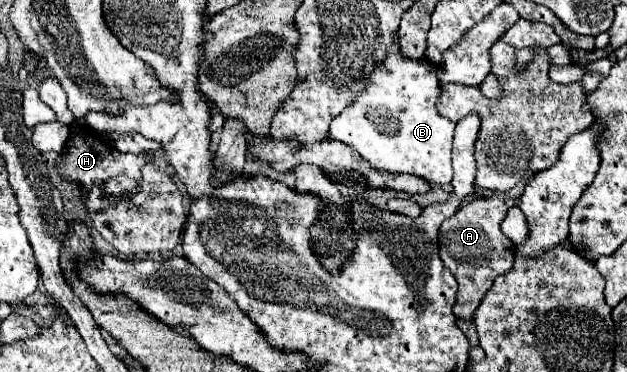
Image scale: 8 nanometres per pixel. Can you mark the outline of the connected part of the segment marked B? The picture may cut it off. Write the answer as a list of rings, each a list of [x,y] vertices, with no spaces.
[[[393,35],[393,45],[387,47],[387,55],[381,65],[371,69],[371,73],[363,79],[365,89],[361,95],[341,111],[331,121],[329,135],[333,139],[343,141],[357,149],[373,167],[383,171],[395,171],[395,173],[413,173],[425,177],[431,185],[439,187],[451,181],[453,177],[453,165],[451,165],[451,143],[453,143],[453,131],[455,123],[451,119],[445,119],[437,111],[437,101],[441,95],[441,85],[435,75],[435,65],[427,63],[427,59],[407,59],[399,51],[399,35]]]

